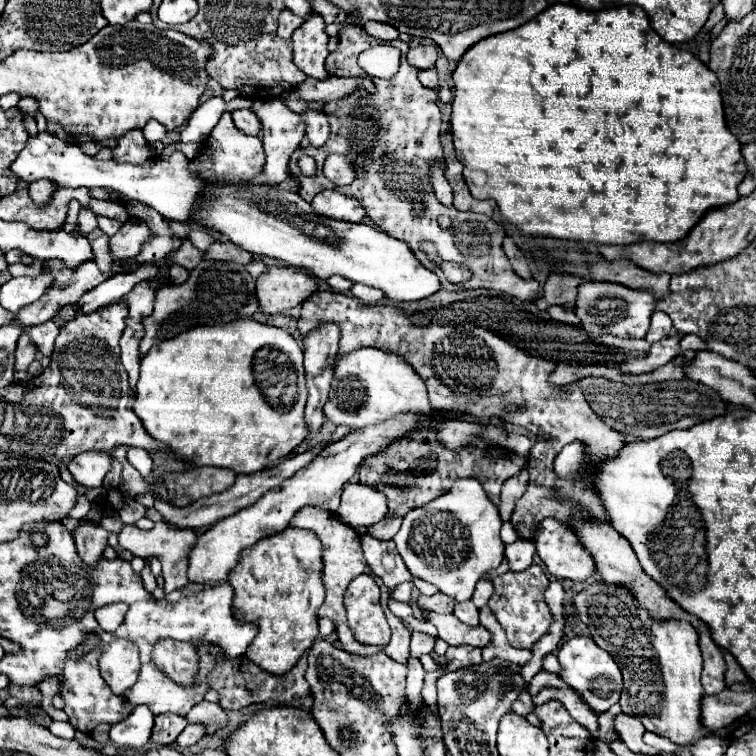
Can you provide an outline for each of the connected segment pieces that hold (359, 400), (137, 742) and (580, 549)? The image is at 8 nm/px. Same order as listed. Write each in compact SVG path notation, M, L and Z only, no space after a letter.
M364 348L356 352L336 354L334 378L328 402L324 404L324 414L334 424L346 424L352 430L364 428L368 424L380 424L390 416L400 412L428 412L428 392L424 382L404 364L402 356L386 354L376 348Z
M140 706L132 716L110 728L110 740L120 747L142 748L150 740L154 714Z
M544 518L536 530L536 552L558 580L584 582L594 576L596 564L566 522Z

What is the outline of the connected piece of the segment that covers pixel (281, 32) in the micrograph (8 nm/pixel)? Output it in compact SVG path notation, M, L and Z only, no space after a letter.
M282 10L280 18L278 18L278 36L280 36L280 38L290 38L292 32L294 32L296 28L300 28L302 24L304 24L304 18L294 16L294 14L288 12L288 10Z

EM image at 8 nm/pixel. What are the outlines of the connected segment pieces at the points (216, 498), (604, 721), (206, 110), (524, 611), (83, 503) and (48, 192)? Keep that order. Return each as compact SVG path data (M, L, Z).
M320 444L320 446L316 446L316 448L308 450L308 452L302 452L302 454L290 456L290 458L282 460L280 464L276 464L274 468L270 468L270 470L262 470L262 472L248 474L248 476L240 474L240 476L236 478L236 482L234 482L234 486L232 486L232 488L228 488L228 490L224 490L224 492L220 492L220 494L206 496L204 500L196 500L196 502L192 502L192 504L190 504L190 506L186 506L186 508L176 508L176 506L168 504L168 502L160 500L160 498L156 500L154 508L162 514L164 522L166 522L166 524L170 524L170 526L174 526L174 528L208 528L208 526L216 524L218 520L222 520L222 518L226 518L226 516L232 516L234 512L238 512L238 510L242 510L242 508L246 508L246 506L254 504L254 502L256 502L260 496L264 496L268 490L272 490L272 488L280 486L280 484L282 484L282 480L286 480L286 478L294 476L302 466L310 464L310 462L314 460L314 456L316 456L322 448L324 448L324 444Z
M616 703L612 706L610 710L600 714L598 720L600 720L600 740L602 742L614 742L616 740L616 734L612 734L612 720L614 716L617 715L618 710L621 707L619 703Z
M220 96L208 98L196 108L196 112L192 112L188 124L182 128L182 142L198 143L206 140L224 112L230 112L228 102L224 102Z
M530 566L524 572L506 572L498 578L492 578L494 582L494 596L490 598L488 606L500 620L500 626L504 628L510 646L514 648L532 648L536 640L540 640L548 626L552 624L552 614L548 604L544 602L544 590L548 586L548 578L542 572L540 566Z
M79 496L75 507L71 510L68 517L77 520L86 518L92 504L84 496Z
M40 180L40 182L32 182L28 186L28 192L36 204L44 204L44 200L48 200L48 196L52 196L52 192L56 192L56 188L48 186L46 180Z

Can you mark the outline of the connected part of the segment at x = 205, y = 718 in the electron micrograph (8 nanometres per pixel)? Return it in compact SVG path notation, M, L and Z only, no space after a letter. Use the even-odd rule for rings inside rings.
M200 702L186 714L188 724L202 724L206 728L206 736L214 736L218 730L226 728L228 712L220 704Z

